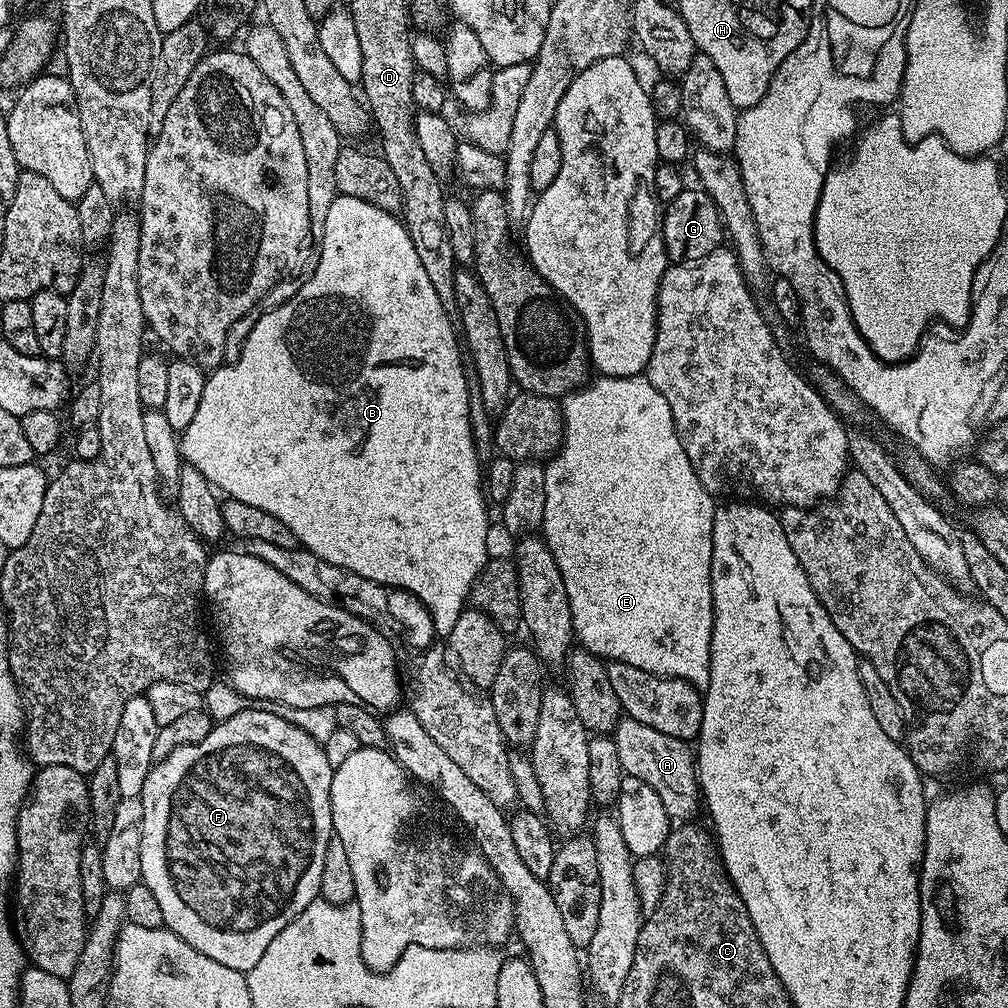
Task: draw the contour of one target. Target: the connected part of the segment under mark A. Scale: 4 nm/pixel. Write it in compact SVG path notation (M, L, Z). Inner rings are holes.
M627 718L621 719L616 725L614 739L618 746L618 762L622 762L624 775L642 778L646 786L652 787L658 798L662 798L662 806L666 806L666 814L673 821L691 821L696 807L702 804L693 749L685 741L654 730L654 726Z

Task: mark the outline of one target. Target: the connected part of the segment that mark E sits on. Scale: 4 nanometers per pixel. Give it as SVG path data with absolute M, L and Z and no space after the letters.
M647 375L639 376L600 376L593 379L591 383L583 388L577 388L576 392L580 396L580 408L562 408L564 418L564 434L558 451L547 461L544 473L546 474L546 510L544 511L544 522L542 525L543 539L547 540L548 548L554 554L554 562L558 562L558 570L562 574L562 582L566 582L566 598L570 602L570 614L572 615L572 630L579 647L585 648L588 652L593 652L596 656L611 662L621 660L630 666L638 666L638 670L652 672L655 676L673 676L679 680L691 680L697 686L707 685L710 678L710 638L712 637L712 627L714 626L714 606L712 605L712 584L708 581L710 566L712 565L712 545L710 538L714 534L714 514L718 504L712 493L698 482L698 474L694 474L694 466L690 466L690 458L686 458L686 450L682 450L682 442L676 433L674 418L670 414L670 406L659 398L652 400L628 400L625 404L619 404L612 400L612 392L640 392L643 388L649 387Z

